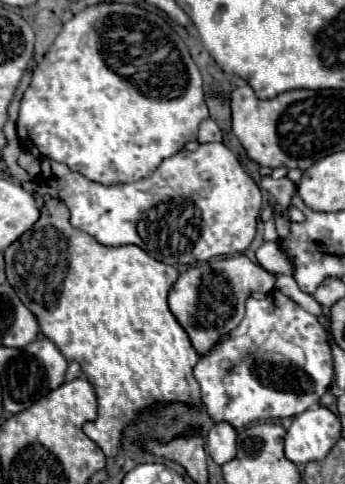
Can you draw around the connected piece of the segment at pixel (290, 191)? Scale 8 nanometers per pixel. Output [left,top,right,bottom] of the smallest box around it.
[260,175,296,219]

